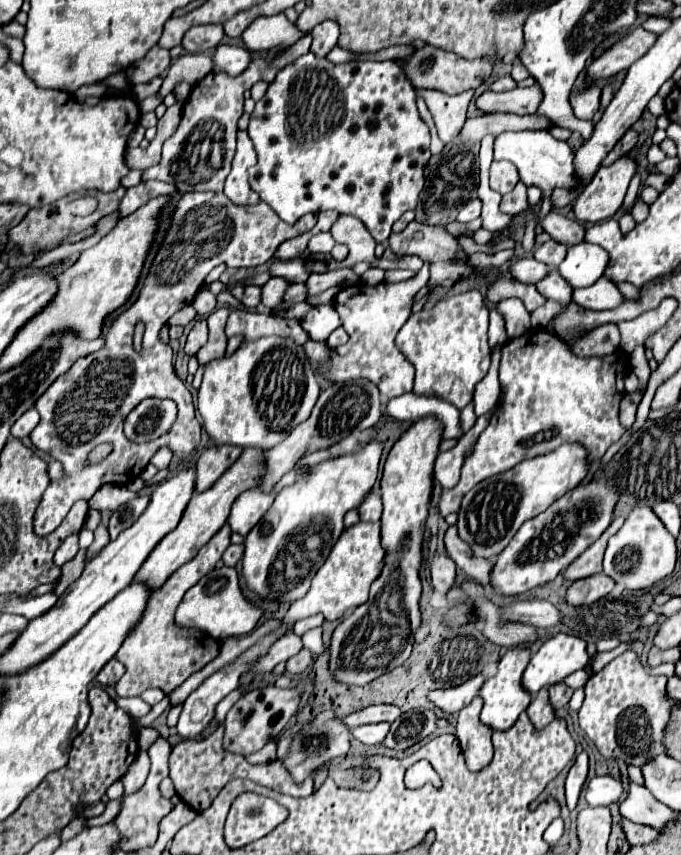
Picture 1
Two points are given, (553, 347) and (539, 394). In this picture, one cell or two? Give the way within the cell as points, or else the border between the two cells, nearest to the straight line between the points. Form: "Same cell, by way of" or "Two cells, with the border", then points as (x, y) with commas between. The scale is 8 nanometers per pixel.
Same cell, by way of (547, 371)

